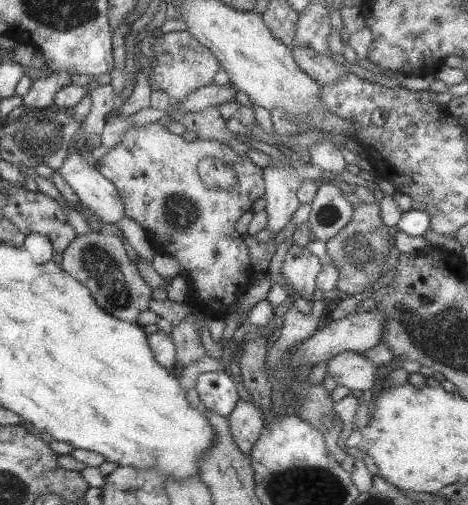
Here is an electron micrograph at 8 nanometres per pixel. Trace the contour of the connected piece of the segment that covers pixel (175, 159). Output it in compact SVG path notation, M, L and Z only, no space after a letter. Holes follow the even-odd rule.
M160 121L157 123L144 124L141 128L132 128L131 130L128 130L125 133L125 136L121 139L121 142L98 160L97 169L107 180L111 181L116 186L124 206L124 216L133 218L139 226L142 226L153 246L159 247L161 250L165 250L167 255L172 255L172 257L179 262L179 268L181 270L179 275L185 277L190 285L187 300L193 303L193 308L196 308L200 312L208 313L212 318L222 320L225 320L227 315L230 313L238 312L241 296L249 289L245 284L251 280L251 272L253 272L253 269L251 269L252 264L251 258L249 257L249 250L244 242L245 234L237 233L235 225L237 224L237 220L239 220L245 212L252 210L251 206L257 198L261 198L265 194L266 188L264 185L263 167L259 167L251 163L247 153L245 153L243 157L239 157L231 147L219 142L218 140L198 138L196 141L187 142L181 135L171 133L162 121ZM210 156L222 160L227 166L230 166L236 172L236 183L232 189L208 187L202 181L202 178L198 173L198 166L201 160L205 157L209 158Z

